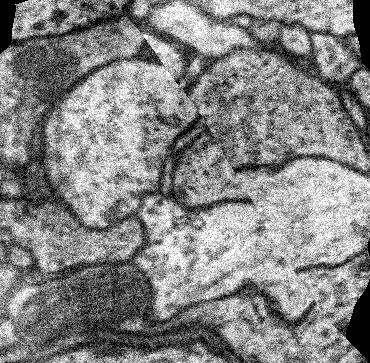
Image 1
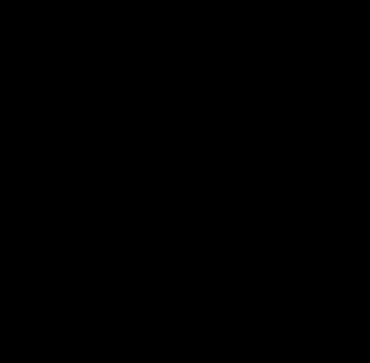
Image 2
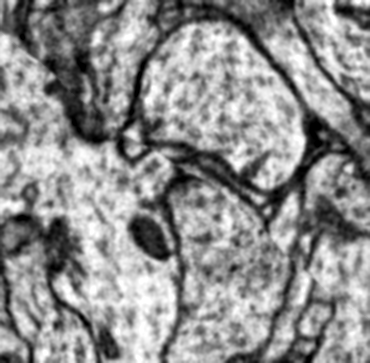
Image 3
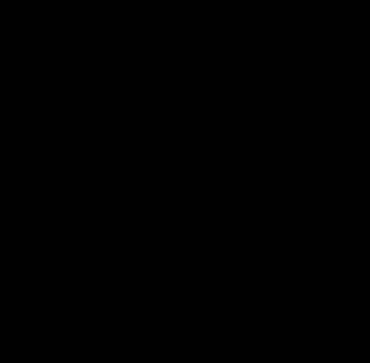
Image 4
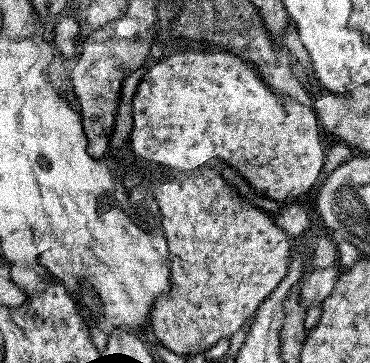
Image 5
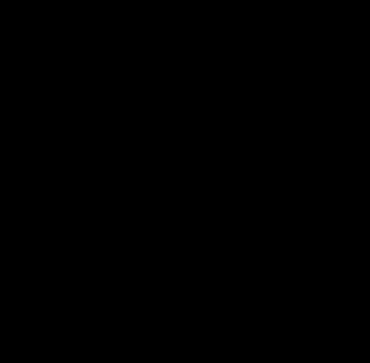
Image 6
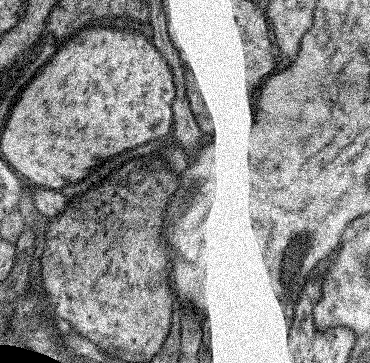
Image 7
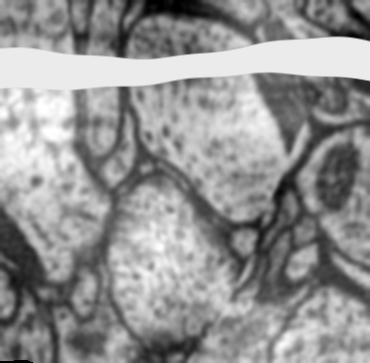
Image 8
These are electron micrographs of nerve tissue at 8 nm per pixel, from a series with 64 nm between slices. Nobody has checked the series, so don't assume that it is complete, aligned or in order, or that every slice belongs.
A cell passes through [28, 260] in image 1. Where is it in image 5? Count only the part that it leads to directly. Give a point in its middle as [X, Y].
[106, 8]

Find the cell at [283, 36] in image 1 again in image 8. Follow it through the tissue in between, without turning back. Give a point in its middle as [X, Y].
[303, 261]

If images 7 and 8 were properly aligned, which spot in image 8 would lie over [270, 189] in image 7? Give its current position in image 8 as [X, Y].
[55, 217]

